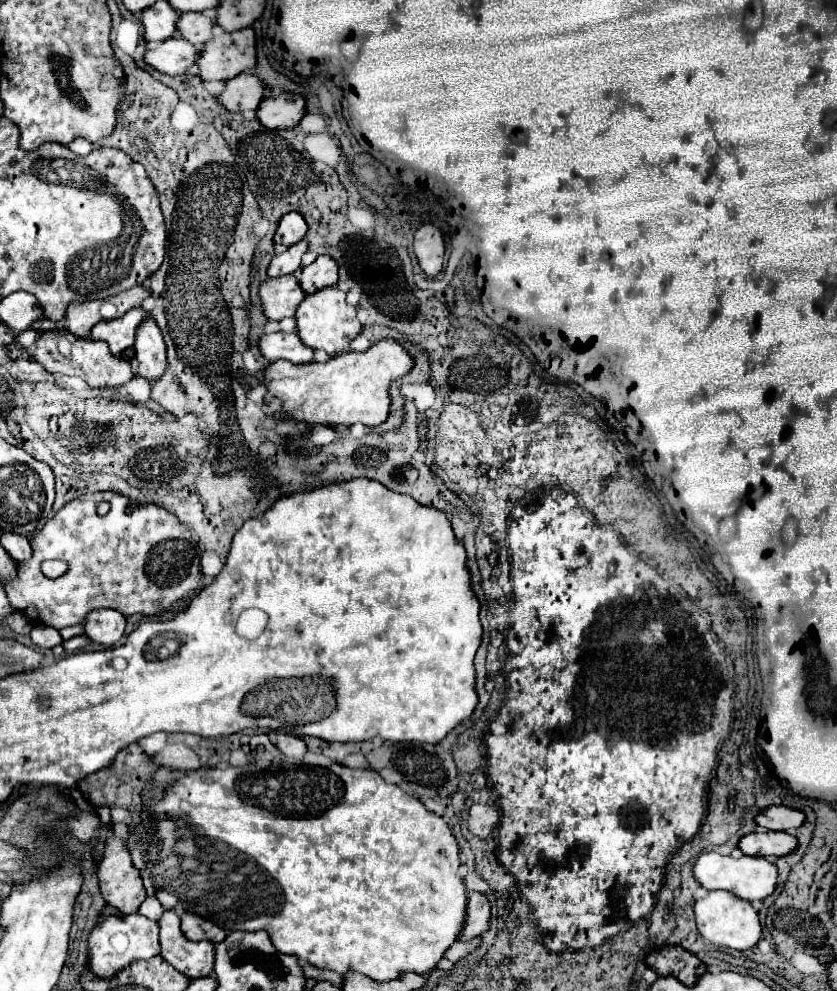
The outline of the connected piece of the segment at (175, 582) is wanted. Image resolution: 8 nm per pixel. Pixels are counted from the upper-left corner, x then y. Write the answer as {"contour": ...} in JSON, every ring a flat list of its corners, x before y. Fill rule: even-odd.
{"contour":[[114,491,90,493,66,503,50,521,46,521,42,531,38,531,30,543,34,549,32,559,18,565,16,579,2,583,6,587,10,605,16,611,22,611,34,623,52,625,54,629,78,625,86,621,86,613,98,607,116,609,126,617,134,613,162,617,176,601,186,599,192,591,196,591,204,577,200,567,200,551,194,543,182,539,180,521,176,515,156,505,138,505,132,509,130,501],[98,501,110,503,110,511,104,517,96,515],[44,559,62,559,68,563,68,571,58,579,48,579,38,569,40,561]]}

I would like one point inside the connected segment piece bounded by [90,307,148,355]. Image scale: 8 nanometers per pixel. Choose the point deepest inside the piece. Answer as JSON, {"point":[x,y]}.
{"point":[119,334]}

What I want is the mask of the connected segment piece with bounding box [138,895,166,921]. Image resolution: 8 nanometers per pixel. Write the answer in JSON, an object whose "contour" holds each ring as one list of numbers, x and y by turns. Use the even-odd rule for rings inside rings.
{"contour":[[148,895,138,909,138,913,142,913,148,919,154,919,154,921,158,921,158,917,162,917,162,911,166,911,166,909,162,903,158,903,158,897,154,897,154,895]]}

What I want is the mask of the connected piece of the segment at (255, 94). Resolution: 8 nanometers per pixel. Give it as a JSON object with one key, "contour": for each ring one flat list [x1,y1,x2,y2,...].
{"contour":[[240,73,238,77,226,81,226,89,218,95,218,101,232,113,256,111,266,99,268,87,256,75]]}

